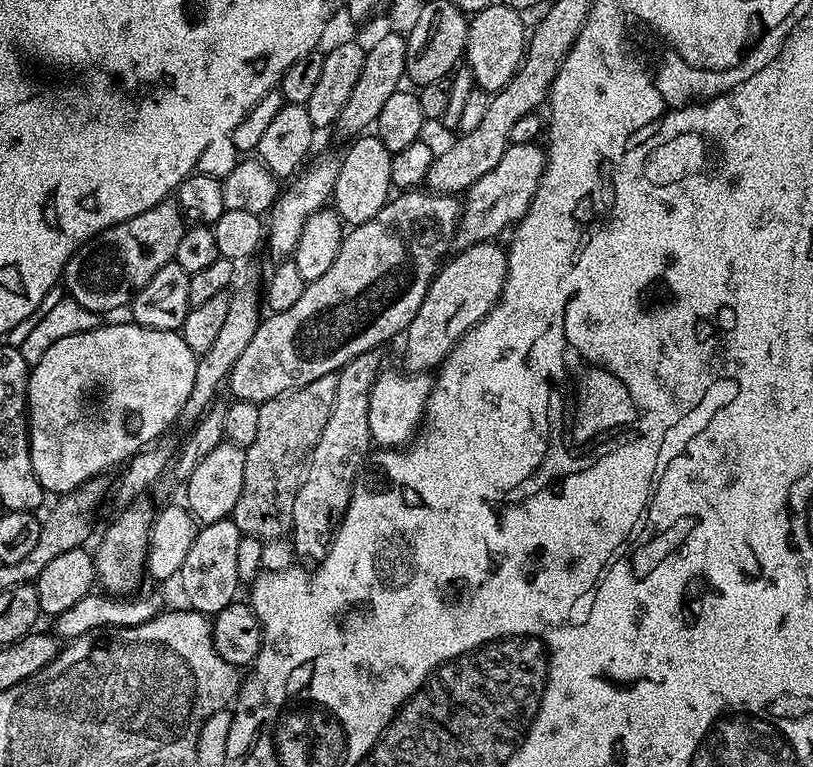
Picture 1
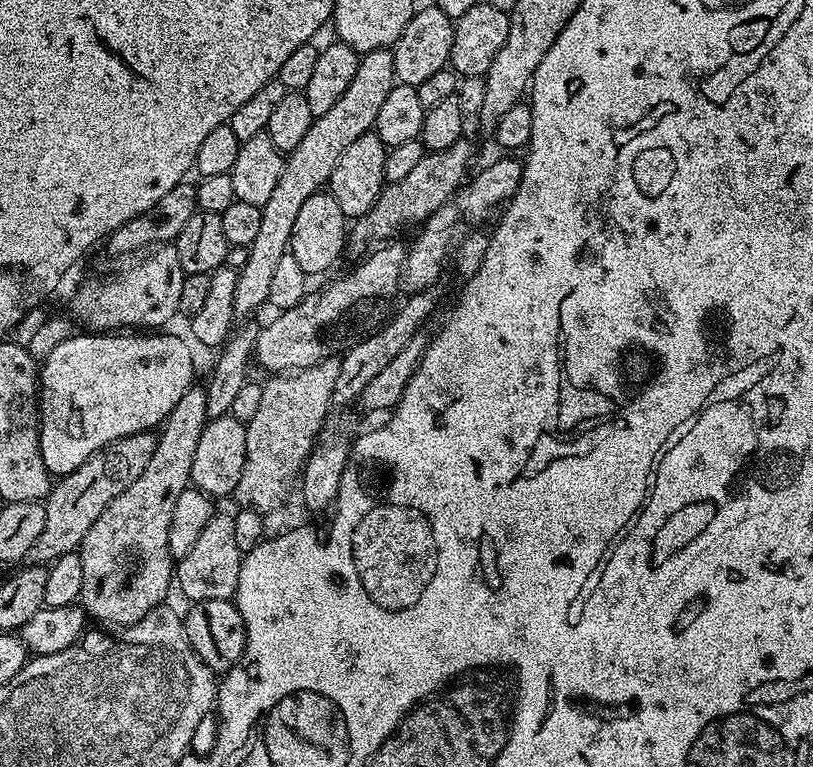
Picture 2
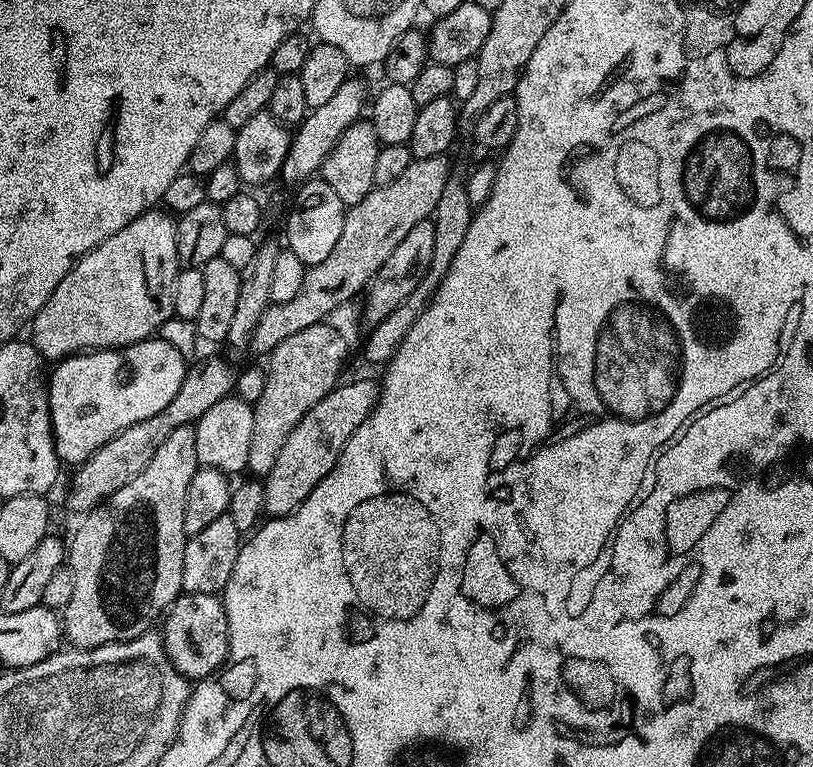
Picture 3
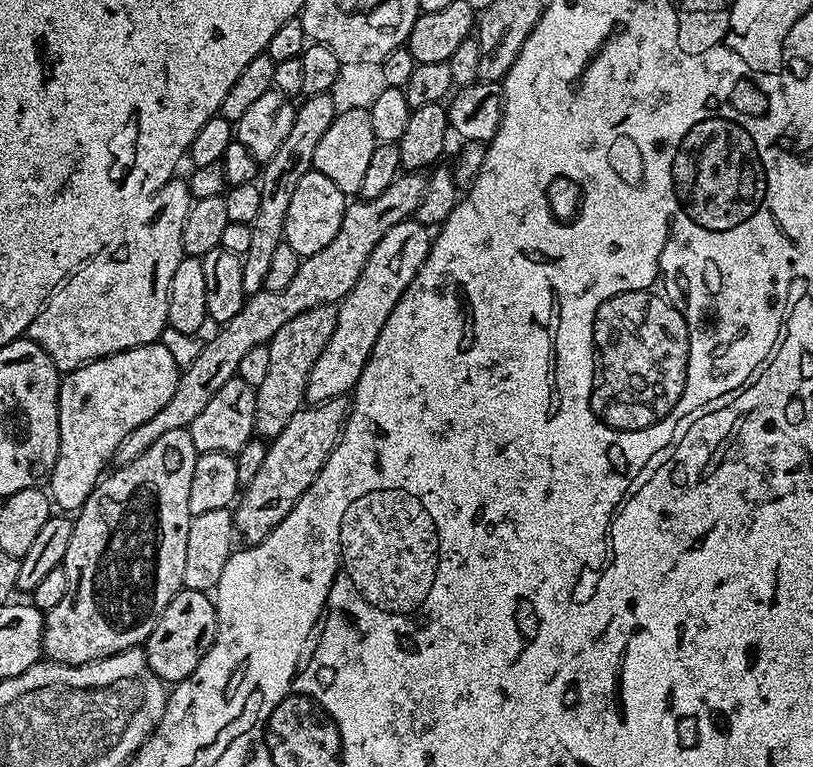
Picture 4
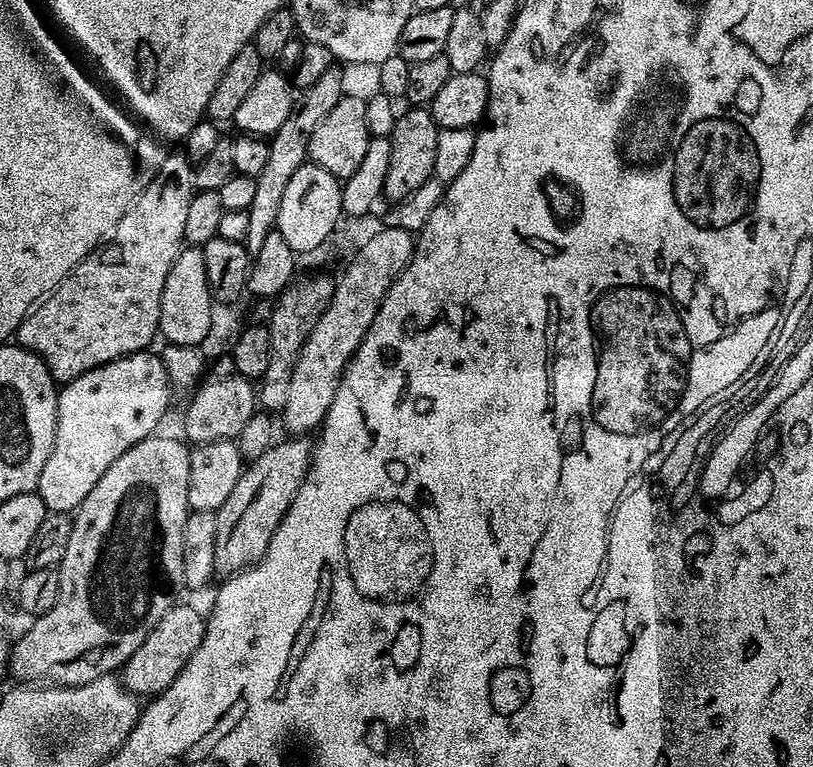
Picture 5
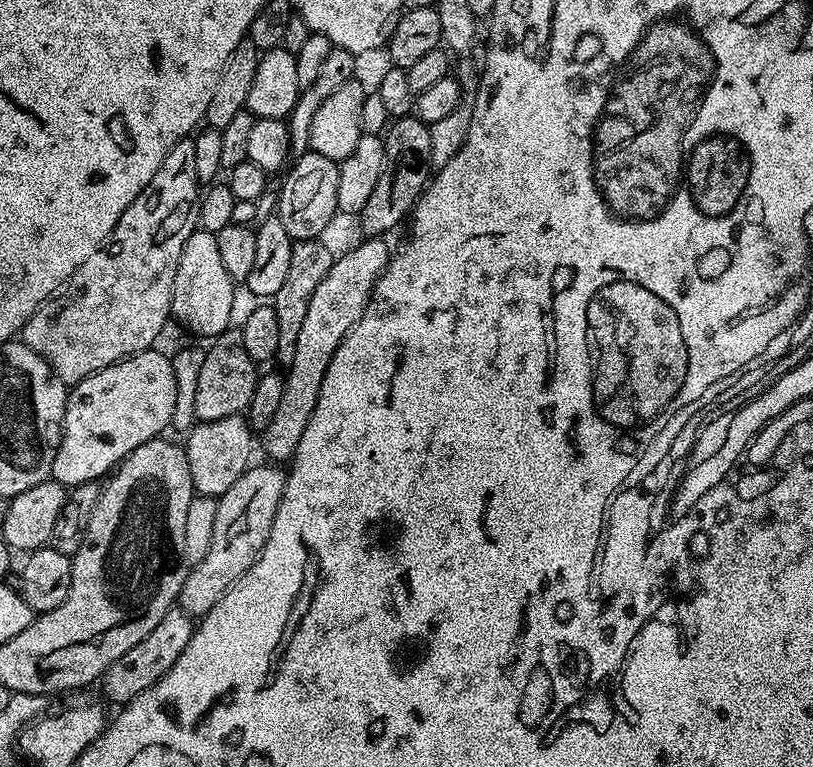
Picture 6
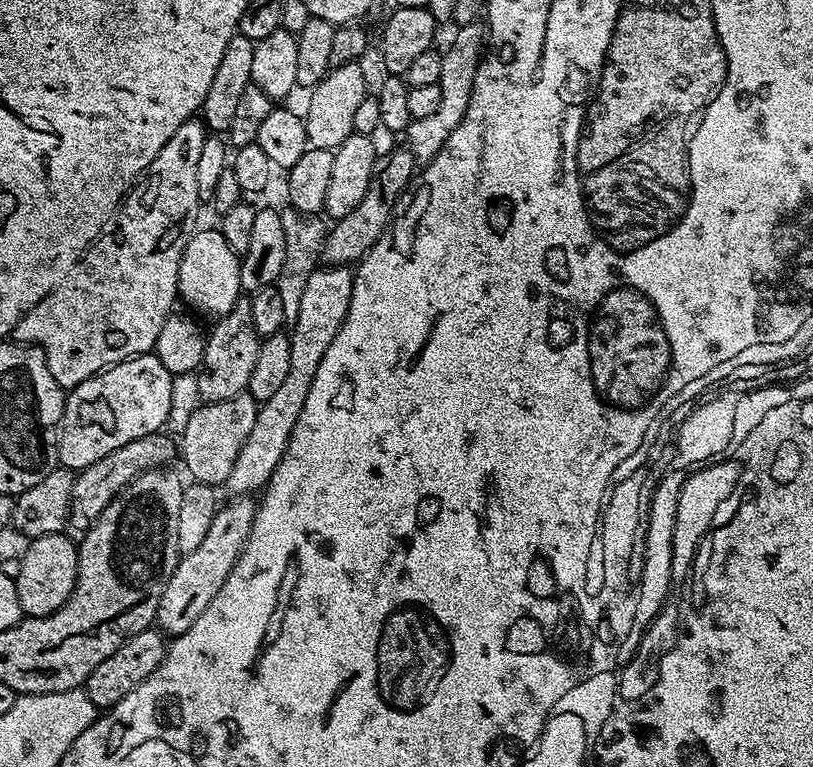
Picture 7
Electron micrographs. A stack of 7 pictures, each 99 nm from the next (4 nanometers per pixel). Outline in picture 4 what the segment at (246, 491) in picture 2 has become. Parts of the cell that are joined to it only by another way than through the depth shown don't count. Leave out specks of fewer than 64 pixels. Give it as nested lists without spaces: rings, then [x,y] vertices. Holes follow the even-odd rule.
[[[323,304],[314,306],[298,318],[290,318],[278,334],[268,341],[270,350],[270,366],[266,373],[266,382],[258,386],[256,390],[256,431],[257,437],[270,442],[282,430],[286,430],[286,422],[294,418],[296,411],[305,403],[304,391],[310,378],[310,370],[314,362],[318,362],[318,354],[330,342],[330,334],[334,334],[336,329],[336,310],[335,304]]]

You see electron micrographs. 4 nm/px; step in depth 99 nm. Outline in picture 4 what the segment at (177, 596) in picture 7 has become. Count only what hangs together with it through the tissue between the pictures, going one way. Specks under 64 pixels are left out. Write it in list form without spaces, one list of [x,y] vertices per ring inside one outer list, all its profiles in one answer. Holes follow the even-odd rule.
[[[348,396],[330,398],[321,404],[302,406],[286,422],[286,430],[278,434],[268,444],[266,459],[262,467],[250,483],[243,485],[234,505],[232,523],[237,537],[244,539],[245,545],[260,544],[266,534],[294,510],[298,498],[306,494],[306,490],[318,478],[326,458],[340,441],[340,431],[344,429],[344,421],[348,419],[350,400]]]

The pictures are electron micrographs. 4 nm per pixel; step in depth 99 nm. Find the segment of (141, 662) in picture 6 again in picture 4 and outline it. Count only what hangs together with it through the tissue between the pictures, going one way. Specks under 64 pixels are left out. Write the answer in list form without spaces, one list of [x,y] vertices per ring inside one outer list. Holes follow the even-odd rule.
[[[181,588],[170,606],[162,610],[154,630],[142,645],[150,670],[165,685],[175,686],[178,681],[194,674],[194,666],[198,666],[210,650],[217,630],[218,618],[213,597],[206,592]]]

